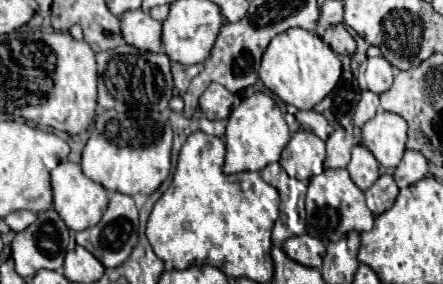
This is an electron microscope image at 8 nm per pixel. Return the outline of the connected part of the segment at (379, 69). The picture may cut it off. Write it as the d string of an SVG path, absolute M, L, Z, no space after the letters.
M366 58L359 68L356 78L361 90L372 90L376 94L386 92L394 80L394 68L386 58Z

